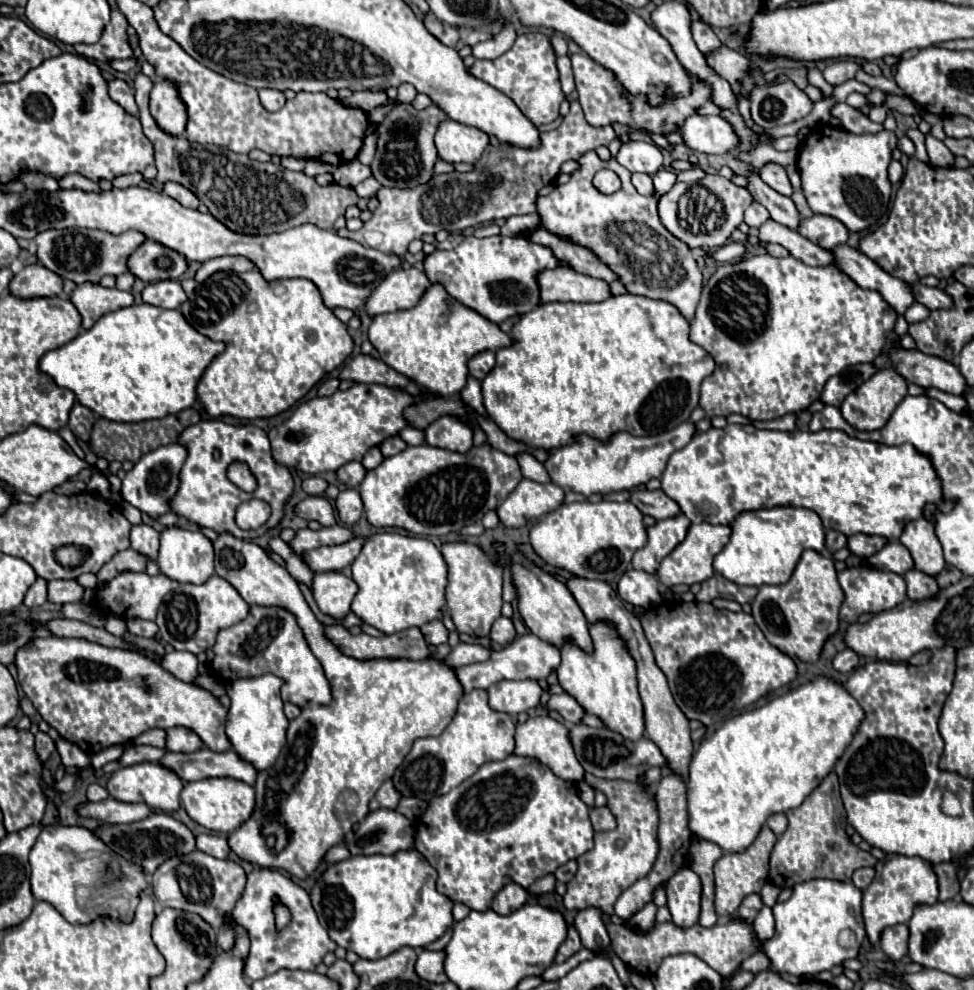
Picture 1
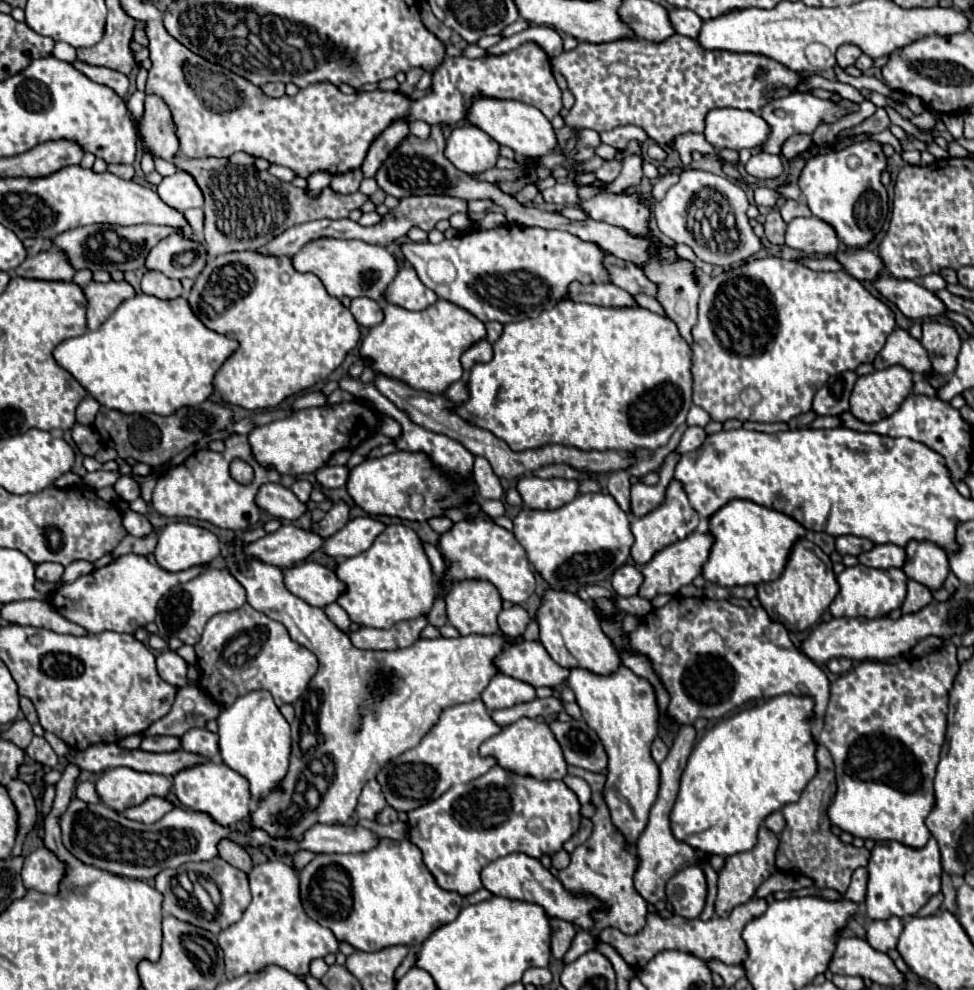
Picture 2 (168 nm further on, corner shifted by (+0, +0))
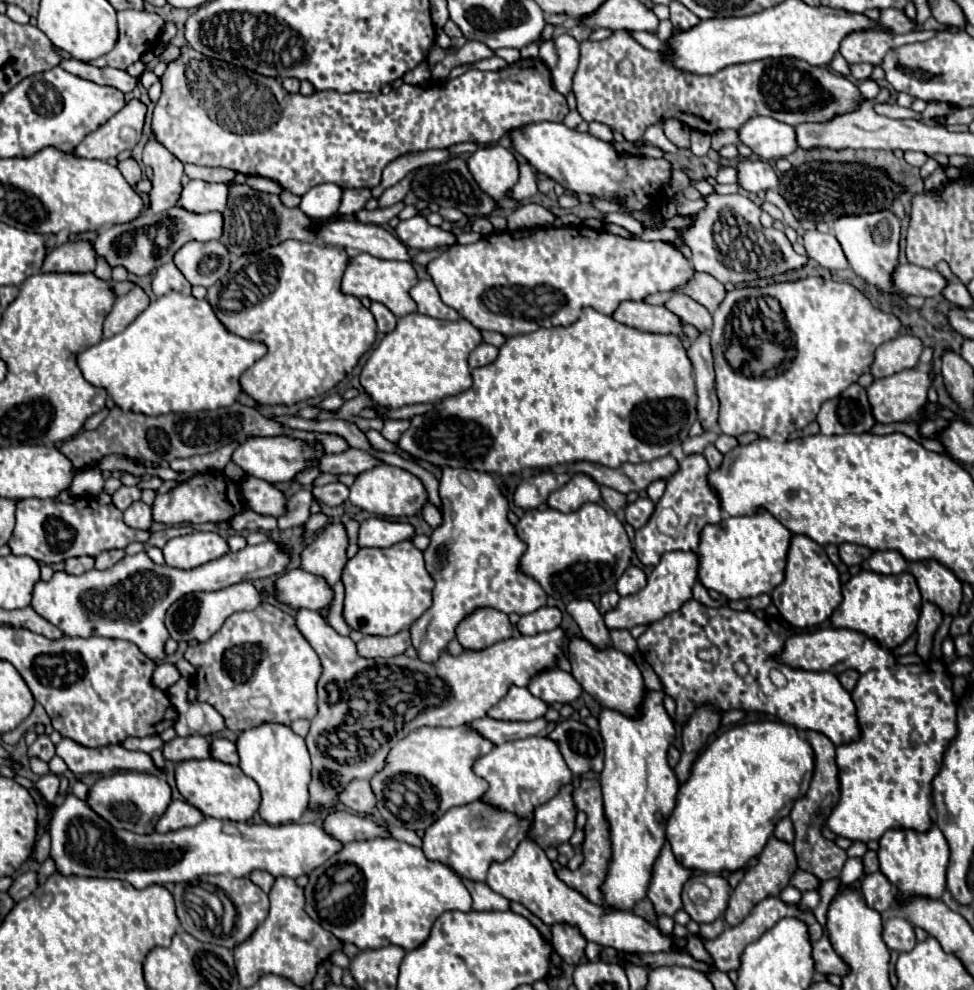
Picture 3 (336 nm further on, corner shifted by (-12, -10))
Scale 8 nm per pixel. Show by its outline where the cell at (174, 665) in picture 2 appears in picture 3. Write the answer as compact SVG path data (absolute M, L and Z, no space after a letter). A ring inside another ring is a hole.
M162 662L156 666L154 674L152 674L152 682L154 686L158 686L160 690L166 690L170 688L172 684L176 684L180 680L180 672L174 664L168 664L168 662Z

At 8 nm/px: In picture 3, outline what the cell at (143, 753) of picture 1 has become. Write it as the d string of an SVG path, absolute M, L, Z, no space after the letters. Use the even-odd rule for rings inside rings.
M198 734L186 738L174 738L162 746L162 754L174 766L186 760L206 760L210 758L210 742L208 738Z

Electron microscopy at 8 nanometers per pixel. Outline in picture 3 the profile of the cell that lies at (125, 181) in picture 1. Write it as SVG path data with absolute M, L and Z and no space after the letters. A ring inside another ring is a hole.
M126 158L126 160L118 162L118 170L122 172L122 176L126 178L126 182L128 182L132 188L134 188L134 186L140 182L140 178L142 178L140 166L136 164L134 158Z

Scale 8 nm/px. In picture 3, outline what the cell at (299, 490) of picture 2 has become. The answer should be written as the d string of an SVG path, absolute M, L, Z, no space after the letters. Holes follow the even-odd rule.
M300 490L296 492L290 500L288 500L288 512L286 516L278 518L278 526L284 528L292 528L298 524L306 524L310 520L310 504L312 504L314 496L308 490Z

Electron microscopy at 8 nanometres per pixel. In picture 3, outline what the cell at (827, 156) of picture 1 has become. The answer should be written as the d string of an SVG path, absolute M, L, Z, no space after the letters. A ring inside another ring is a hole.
M880 210L864 216L840 216L832 224L832 230L852 266L852 270L866 280L868 284L874 284L882 292L890 292L892 296L898 296L892 288L892 272L898 264L898 240L900 240L900 220L892 210Z

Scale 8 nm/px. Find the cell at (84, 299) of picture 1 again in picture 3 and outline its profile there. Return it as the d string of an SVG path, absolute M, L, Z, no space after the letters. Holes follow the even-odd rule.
M134 286L128 294L118 296L112 312L104 320L104 338L122 332L144 308L148 308L148 296L140 286Z

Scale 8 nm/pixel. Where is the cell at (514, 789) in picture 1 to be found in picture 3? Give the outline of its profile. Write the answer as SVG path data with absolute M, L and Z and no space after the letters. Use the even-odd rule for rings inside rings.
M573 785L562 786L562 790L548 800L546 804L534 808L532 820L520 818L514 812L504 812L492 804L484 804L484 800L474 800L464 806L450 808L442 818L438 818L422 838L422 850L428 860L442 862L444 866L452 868L458 876L484 882L488 866L492 862L504 862L512 858L518 844L522 840L536 842L542 850L568 842L576 830L576 814L578 808L572 799Z

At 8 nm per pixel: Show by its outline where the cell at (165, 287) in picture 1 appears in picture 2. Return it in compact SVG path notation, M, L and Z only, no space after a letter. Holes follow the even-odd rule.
M148 270L142 276L142 292L170 300L170 298L176 298L182 294L182 284L180 284L180 280L170 280L168 276L164 276L158 270Z

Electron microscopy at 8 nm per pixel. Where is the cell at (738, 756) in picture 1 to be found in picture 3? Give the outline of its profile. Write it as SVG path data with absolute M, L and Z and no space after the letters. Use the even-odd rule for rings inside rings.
M748 722L720 734L694 762L690 778L680 786L676 808L666 822L666 840L670 842L678 862L692 870L718 874L722 870L734 872L752 858L760 856L776 824L786 818L792 804L808 792L812 768L814 752L808 746L808 740L798 736L796 728L784 722Z

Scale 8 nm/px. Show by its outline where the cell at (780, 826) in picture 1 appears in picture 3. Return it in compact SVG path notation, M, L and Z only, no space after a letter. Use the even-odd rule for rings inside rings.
M782 818L782 820L778 822L778 826L776 826L776 830L774 830L774 836L776 836L778 840L784 840L784 842L792 844L792 840L794 840L794 828L792 828L790 818Z

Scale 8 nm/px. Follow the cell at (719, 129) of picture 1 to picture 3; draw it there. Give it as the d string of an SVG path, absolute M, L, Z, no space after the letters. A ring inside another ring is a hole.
M754 116L748 124L742 124L738 128L738 138L760 160L778 160L798 148L794 128L768 116Z

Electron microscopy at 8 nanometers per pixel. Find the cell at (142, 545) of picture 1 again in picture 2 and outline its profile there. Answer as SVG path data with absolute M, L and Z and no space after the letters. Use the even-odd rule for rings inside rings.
M126 508L124 512L122 512L122 522L124 522L124 528L132 534L132 536L148 536L154 528L152 528L152 524L146 520L146 516L142 516L142 514L138 514L138 512L134 512L134 510L130 510L130 508Z

